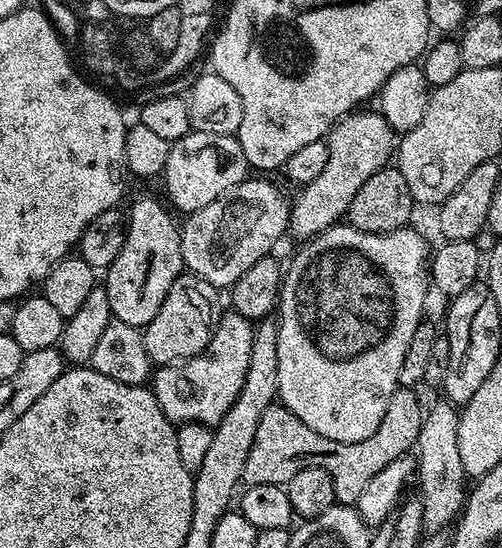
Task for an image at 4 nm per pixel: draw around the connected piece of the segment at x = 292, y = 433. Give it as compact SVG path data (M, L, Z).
M399 386L388 402L388 410L384 410L380 426L376 426L376 434L372 434L372 438L364 438L364 442L351 444L332 442L332 438L316 434L312 426L304 426L304 422L300 422L300 418L296 418L292 410L276 402L268 406L268 410L264 410L264 418L260 418L260 427L256 430L252 450L248 450L248 462L244 462L243 481L247 485L285 486L293 476L300 474L300 470L319 468L328 470L337 503L347 506L357 505L367 482L377 472L384 470L388 462L396 462L396 458L407 455L417 445L424 415L424 405L418 401L418 394L415 389Z

